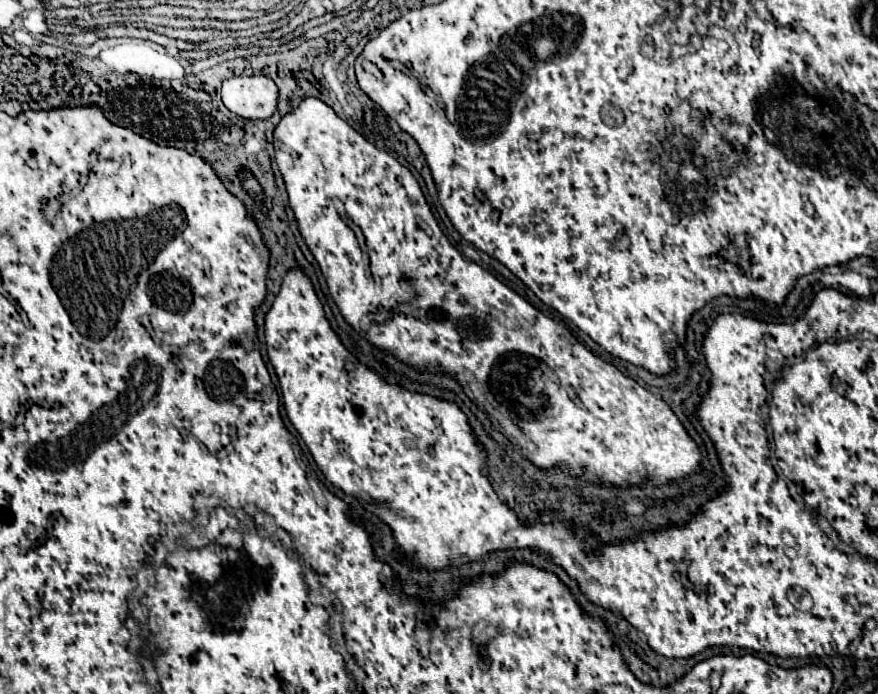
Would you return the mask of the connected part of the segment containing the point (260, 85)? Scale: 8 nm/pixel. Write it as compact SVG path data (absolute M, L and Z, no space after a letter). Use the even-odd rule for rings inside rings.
M237 76L223 82L221 98L231 112L247 120L269 118L275 112L277 86L267 76Z

